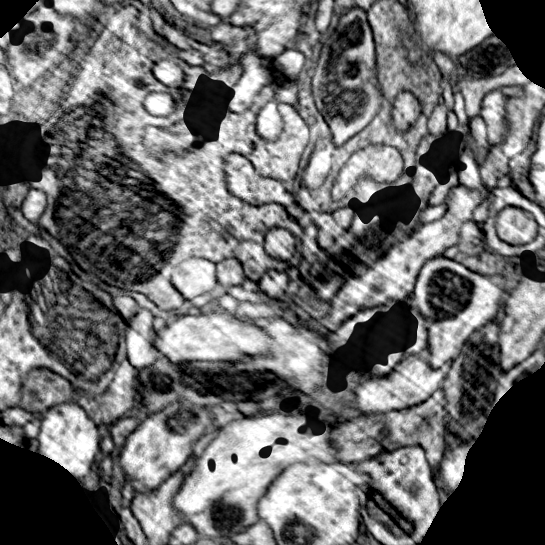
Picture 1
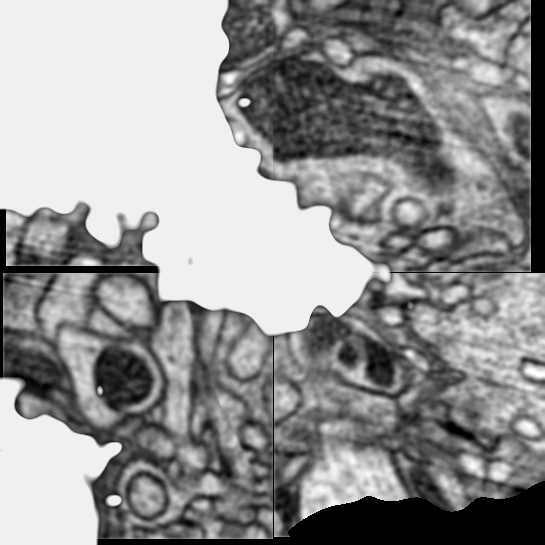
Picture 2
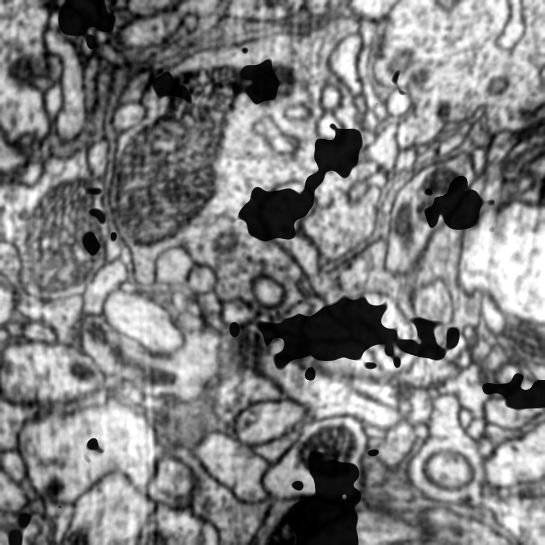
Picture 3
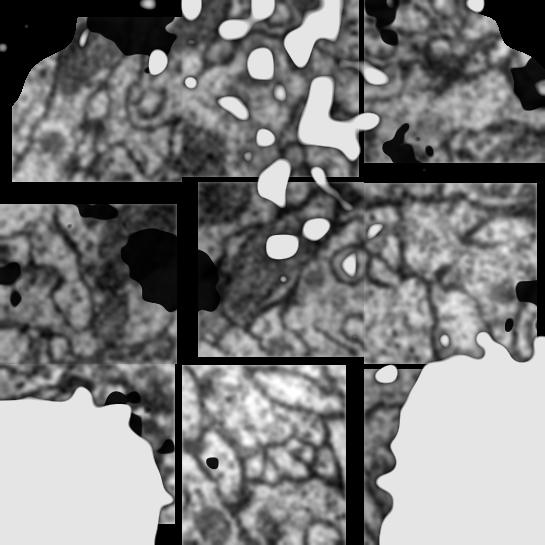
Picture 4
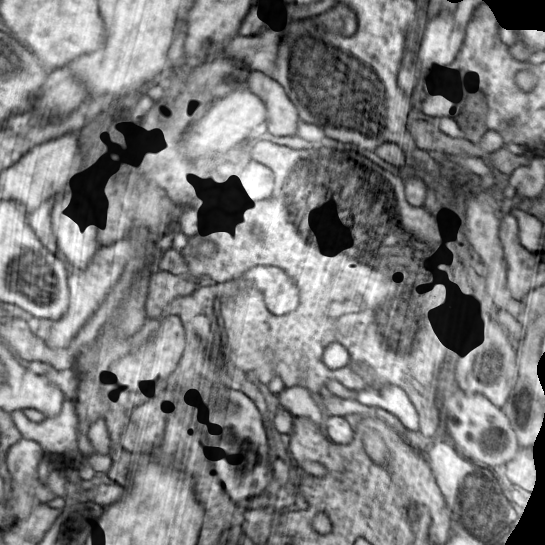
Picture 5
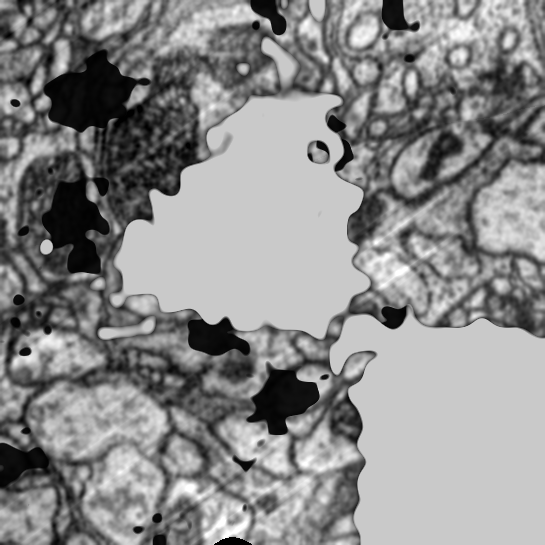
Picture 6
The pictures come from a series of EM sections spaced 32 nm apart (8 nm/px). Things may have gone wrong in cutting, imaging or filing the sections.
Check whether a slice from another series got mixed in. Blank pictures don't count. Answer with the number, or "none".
4

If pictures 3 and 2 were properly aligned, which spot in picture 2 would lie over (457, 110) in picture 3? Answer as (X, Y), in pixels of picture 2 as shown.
(452, 352)

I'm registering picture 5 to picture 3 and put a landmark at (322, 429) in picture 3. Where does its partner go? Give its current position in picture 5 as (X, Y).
(55, 278)

